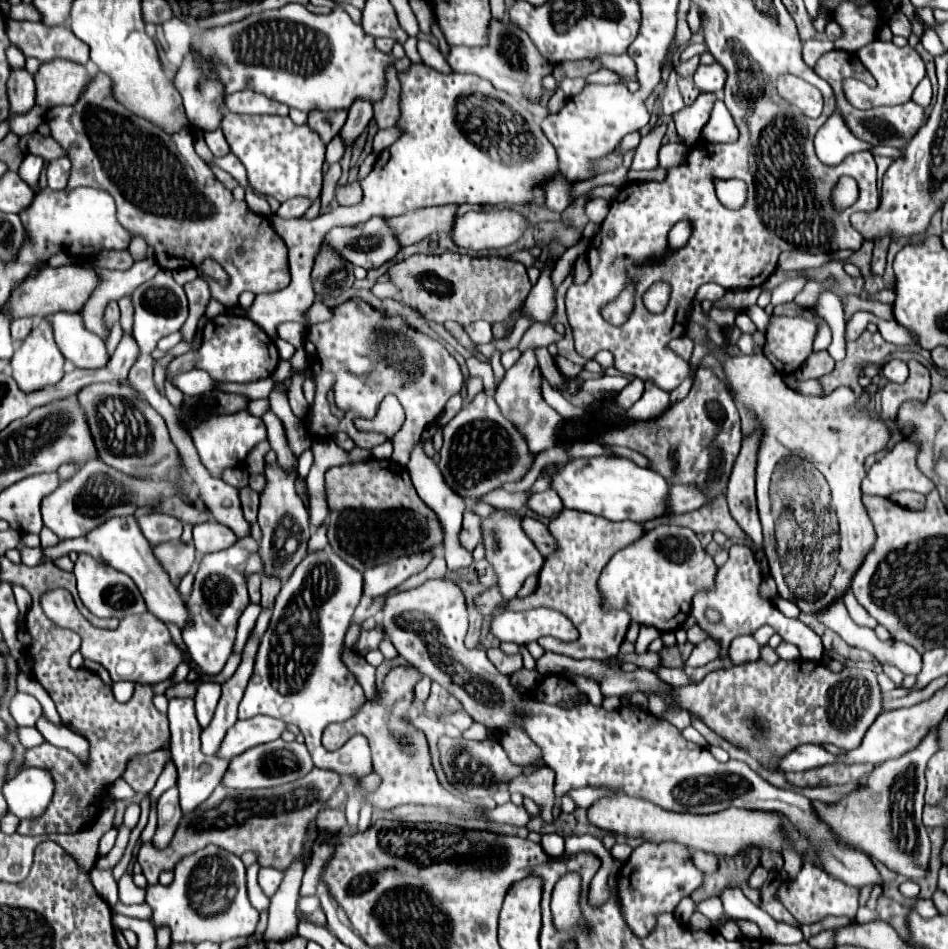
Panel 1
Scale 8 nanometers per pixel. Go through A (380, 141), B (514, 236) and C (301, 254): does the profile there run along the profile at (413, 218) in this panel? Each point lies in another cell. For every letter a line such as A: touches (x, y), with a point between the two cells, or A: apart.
A: apart
B: touches (452, 224)
C: touches (422, 207)

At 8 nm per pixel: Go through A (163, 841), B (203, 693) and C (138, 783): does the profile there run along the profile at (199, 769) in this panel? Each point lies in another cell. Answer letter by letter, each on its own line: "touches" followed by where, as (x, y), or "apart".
A: touches (178, 800)
B: touches (195, 713)
C: touches (170, 754)

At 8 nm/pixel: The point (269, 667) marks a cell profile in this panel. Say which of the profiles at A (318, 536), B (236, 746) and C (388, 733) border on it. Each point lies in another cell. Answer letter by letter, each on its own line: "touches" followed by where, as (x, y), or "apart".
A: touches (318, 550)
B: touches (266, 715)
C: touches (350, 738)

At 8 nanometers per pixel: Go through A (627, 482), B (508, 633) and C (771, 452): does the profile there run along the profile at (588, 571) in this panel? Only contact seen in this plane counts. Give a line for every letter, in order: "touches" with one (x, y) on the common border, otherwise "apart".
A: touches (602, 516)
B: touches (556, 611)
C: apart

